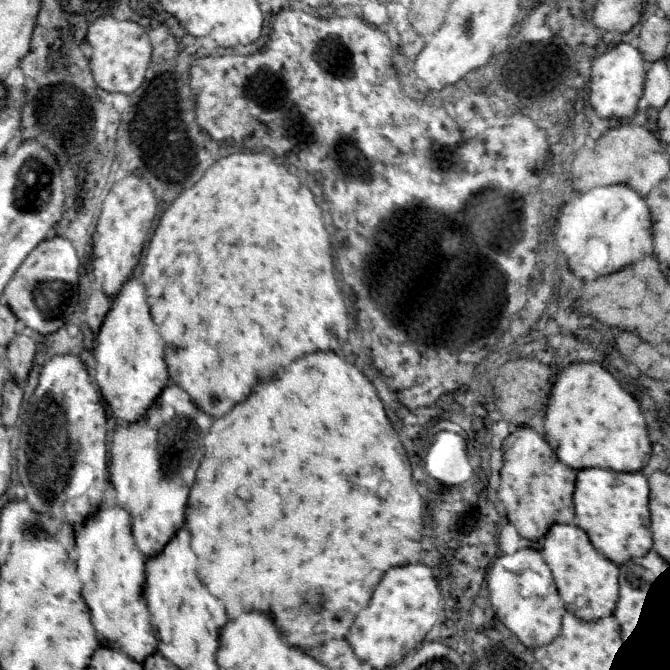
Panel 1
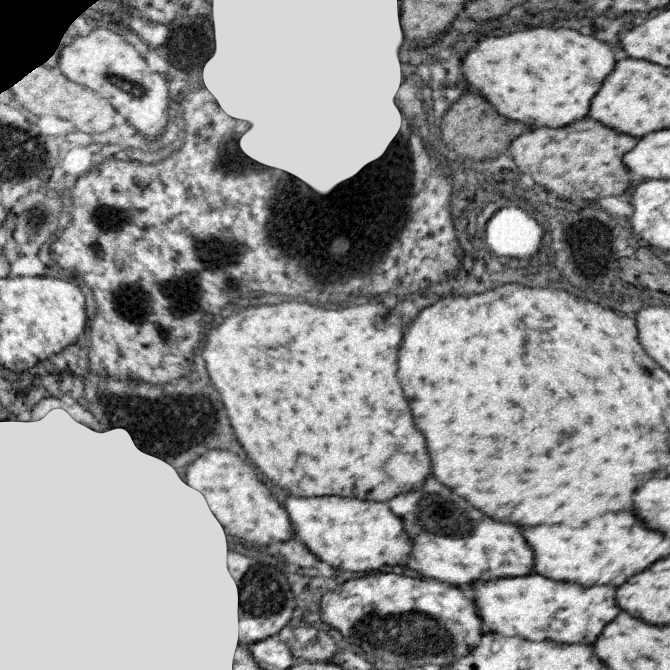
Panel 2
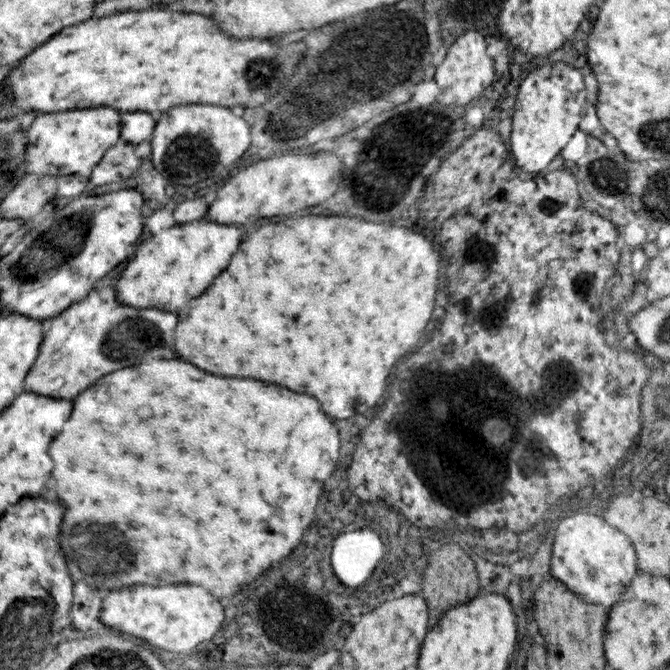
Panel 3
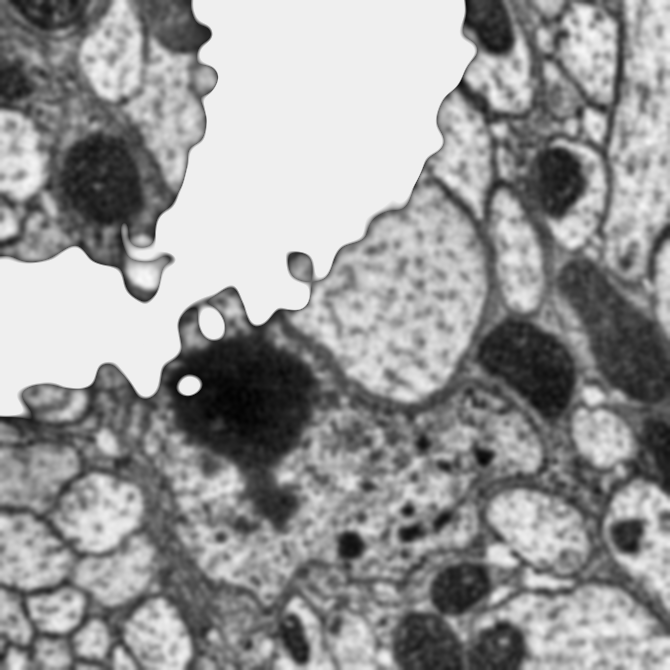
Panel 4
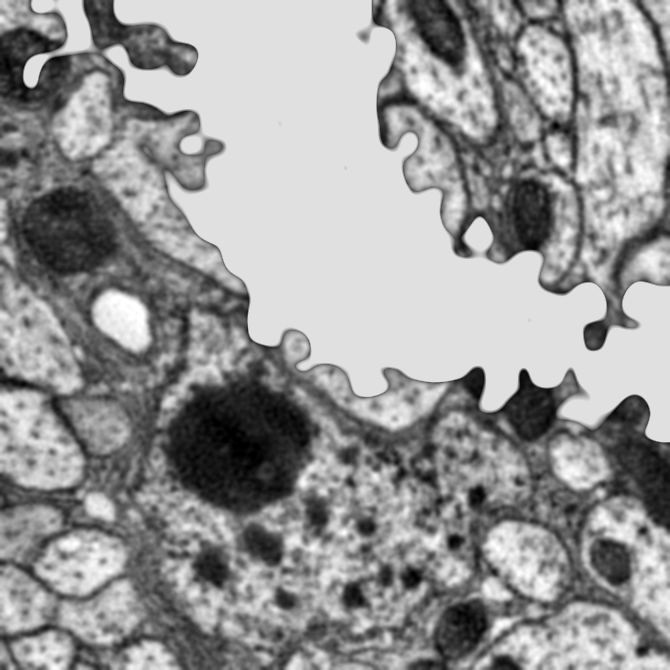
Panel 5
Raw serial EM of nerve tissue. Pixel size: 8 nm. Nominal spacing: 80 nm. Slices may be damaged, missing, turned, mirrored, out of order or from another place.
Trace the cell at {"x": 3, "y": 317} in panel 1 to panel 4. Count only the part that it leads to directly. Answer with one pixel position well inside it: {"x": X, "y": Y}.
{"x": 596, "y": 119}

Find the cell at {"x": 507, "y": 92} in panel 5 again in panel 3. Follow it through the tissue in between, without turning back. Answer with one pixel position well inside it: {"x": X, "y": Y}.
{"x": 120, "y": 160}

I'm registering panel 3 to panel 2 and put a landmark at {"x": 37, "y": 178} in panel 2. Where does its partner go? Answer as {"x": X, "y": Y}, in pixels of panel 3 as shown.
{"x": 643, "y": 197}

